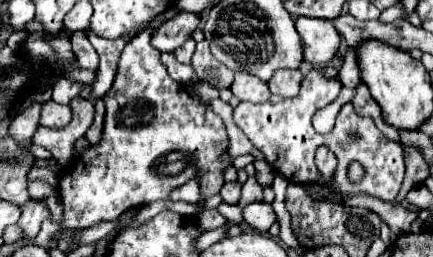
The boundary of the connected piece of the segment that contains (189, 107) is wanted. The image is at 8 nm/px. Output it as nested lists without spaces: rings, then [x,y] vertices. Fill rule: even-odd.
[[[147,28],[143,32],[139,32],[127,46],[125,50],[121,52],[121,60],[119,60],[119,68],[117,68],[117,74],[115,74],[115,80],[113,80],[113,86],[111,90],[103,96],[103,102],[105,102],[105,126],[103,126],[103,134],[101,134],[101,140],[99,144],[95,146],[89,146],[81,156],[77,156],[77,162],[73,162],[73,168],[65,170],[61,174],[61,180],[59,180],[59,196],[61,196],[61,202],[63,202],[63,218],[65,218],[65,226],[67,228],[87,228],[87,226],[93,226],[95,222],[101,222],[101,220],[115,220],[117,216],[121,216],[123,212],[127,212],[129,208],[139,208],[141,204],[145,202],[153,202],[153,200],[161,200],[161,198],[167,198],[175,188],[183,186],[189,178],[193,178],[193,174],[197,170],[203,168],[203,196],[209,198],[213,194],[217,194],[223,186],[223,170],[229,166],[229,160],[225,156],[225,150],[227,150],[227,132],[225,132],[225,124],[223,120],[203,102],[197,102],[193,100],[189,94],[185,96],[185,88],[179,86],[169,74],[167,74],[167,68],[161,64],[161,52],[157,48],[151,46],[151,38],[153,38],[153,32],[157,28]]]

